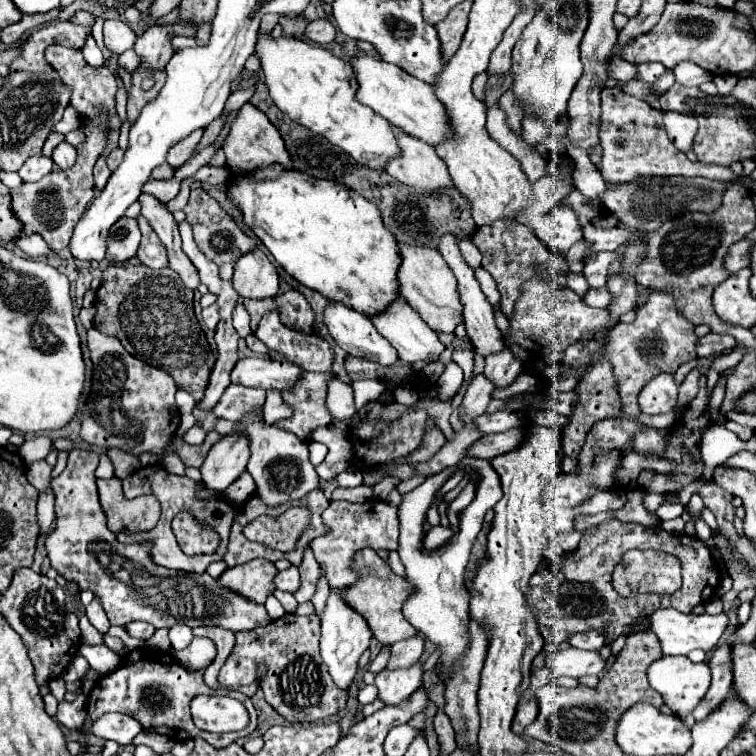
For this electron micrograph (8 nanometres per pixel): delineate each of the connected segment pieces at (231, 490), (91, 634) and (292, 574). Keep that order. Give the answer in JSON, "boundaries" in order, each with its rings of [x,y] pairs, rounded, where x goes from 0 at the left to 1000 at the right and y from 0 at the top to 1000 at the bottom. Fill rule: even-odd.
{"boundaries":[[[[321,624],[298,651],[295,651],[295,656],[303,661],[303,664],[308,664],[308,667],[321,667],[327,659],[332,659],[335,656],[335,632],[327,627],[327,624]]],[[[111,813],[104,819],[104,829],[107,831],[107,849],[115,853],[134,853],[136,849],[136,839],[130,836]]],[[[382,749],[380,754],[366,757],[366,762],[361,765],[361,770],[364,770],[364,775],[366,775],[369,780],[390,783],[393,770],[396,770],[396,757],[393,757],[393,751],[390,751],[390,749]]]]}

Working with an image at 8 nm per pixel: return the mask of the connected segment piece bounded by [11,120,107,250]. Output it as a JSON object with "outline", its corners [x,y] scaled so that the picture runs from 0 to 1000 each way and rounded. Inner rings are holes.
{"outline":[[[128,159],[128,164],[110,164],[107,172],[115,177],[115,185],[112,190],[107,190],[107,196],[102,196],[102,214],[97,222],[67,228],[52,241],[30,243],[28,249],[15,251],[17,280],[28,286],[28,294],[33,296],[33,310],[52,307],[62,317],[67,331],[83,331],[91,323],[97,302],[123,265],[123,220],[139,196],[139,159]]]}

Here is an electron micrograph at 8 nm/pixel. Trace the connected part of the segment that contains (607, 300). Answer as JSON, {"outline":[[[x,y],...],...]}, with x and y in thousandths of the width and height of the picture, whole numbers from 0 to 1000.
{"outline":[[[798,378],[798,381],[779,381],[776,389],[771,392],[771,399],[779,402],[779,405],[787,405],[787,407],[806,407],[806,402],[811,399],[811,392],[808,392],[803,378]]]}

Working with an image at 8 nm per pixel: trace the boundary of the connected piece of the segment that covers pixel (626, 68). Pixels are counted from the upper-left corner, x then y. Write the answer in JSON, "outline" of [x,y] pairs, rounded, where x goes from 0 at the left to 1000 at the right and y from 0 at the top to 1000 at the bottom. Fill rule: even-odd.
{"outline":[[[811,74],[806,77],[806,101],[808,103],[816,103],[821,108],[832,108],[832,106],[840,106],[843,98],[845,98],[843,85],[835,85],[824,77],[816,77],[816,79],[811,79]]]}

